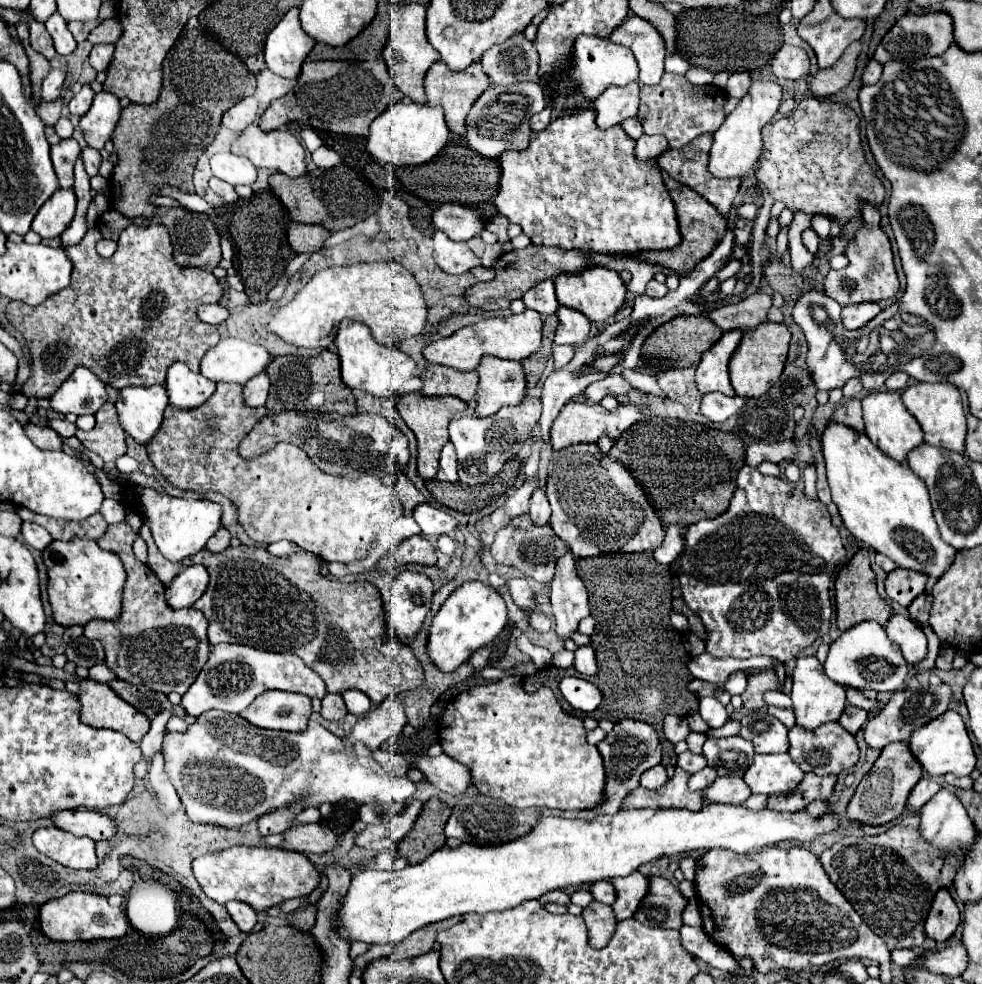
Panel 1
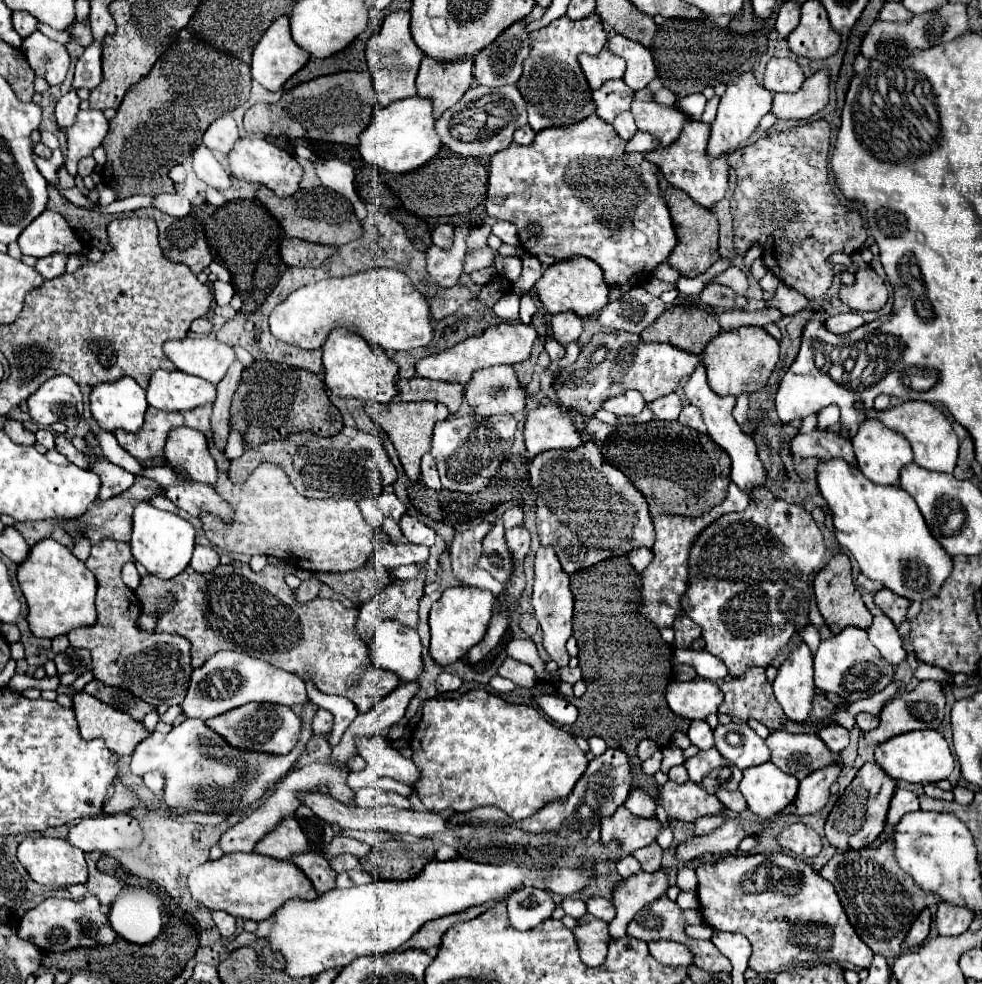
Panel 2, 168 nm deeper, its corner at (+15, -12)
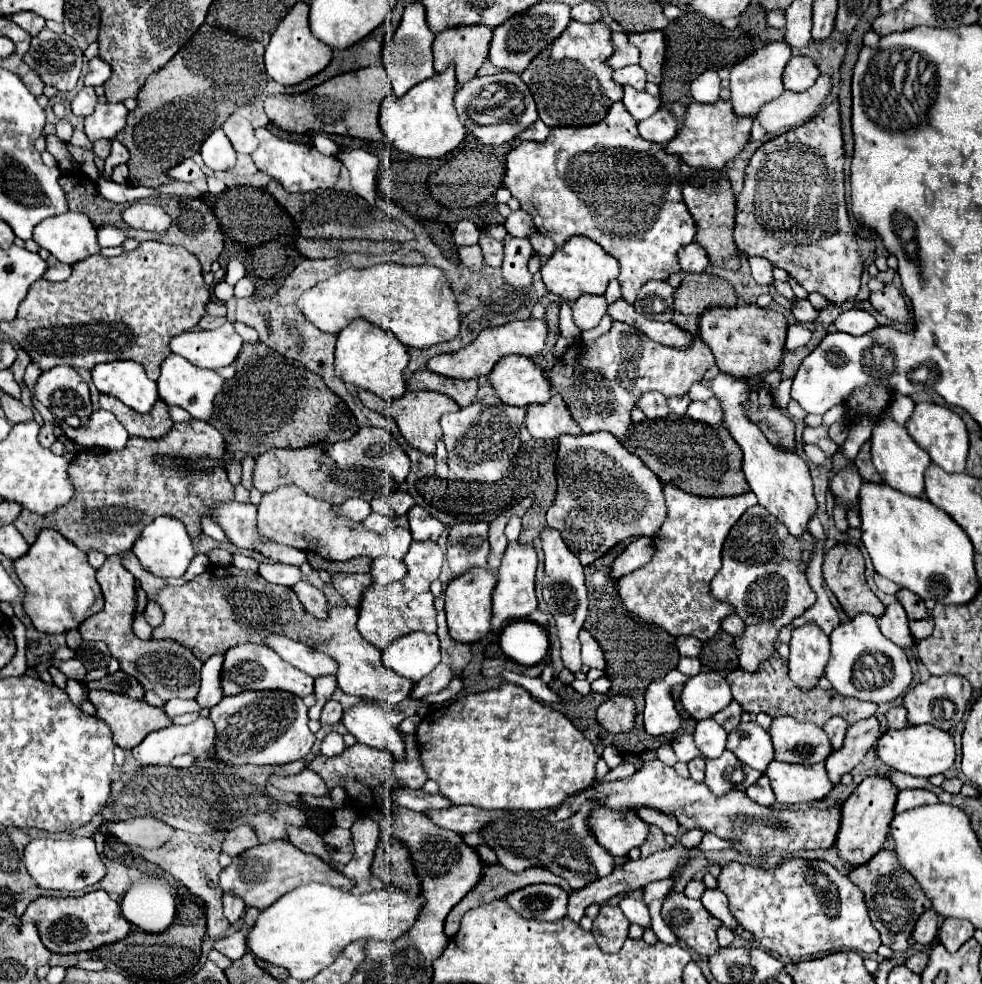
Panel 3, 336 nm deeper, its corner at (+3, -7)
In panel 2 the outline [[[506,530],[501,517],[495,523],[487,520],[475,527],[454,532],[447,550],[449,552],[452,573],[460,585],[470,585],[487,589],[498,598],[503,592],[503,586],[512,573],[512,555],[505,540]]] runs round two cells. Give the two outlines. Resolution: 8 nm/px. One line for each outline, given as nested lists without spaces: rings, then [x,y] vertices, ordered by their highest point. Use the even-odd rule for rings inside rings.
[[[500,517],[492,523],[483,538],[481,558],[477,560],[477,566],[503,584],[510,579],[512,573],[512,555],[506,544],[505,533]]]
[[[487,520],[475,527],[454,532],[447,550],[449,552],[452,573],[460,585],[470,585],[487,589],[498,598],[503,592],[503,583],[486,573],[479,566],[477,560],[481,558],[482,541],[491,529],[492,523]]]

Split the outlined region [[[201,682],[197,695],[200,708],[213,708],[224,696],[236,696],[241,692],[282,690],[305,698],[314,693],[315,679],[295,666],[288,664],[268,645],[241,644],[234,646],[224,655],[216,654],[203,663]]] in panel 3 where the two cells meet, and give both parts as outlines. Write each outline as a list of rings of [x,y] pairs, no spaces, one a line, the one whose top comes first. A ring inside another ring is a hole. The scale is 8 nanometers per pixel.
[[[248,643],[234,646],[234,648],[225,652],[220,683],[223,697],[236,696],[241,692],[282,690],[282,692],[290,692],[290,694],[295,694],[302,699],[314,693],[315,679],[288,664],[268,645]]]
[[[216,654],[203,663],[200,673],[200,689],[197,695],[197,702],[201,709],[211,709],[224,698],[220,683],[222,662],[224,662],[224,655]]]

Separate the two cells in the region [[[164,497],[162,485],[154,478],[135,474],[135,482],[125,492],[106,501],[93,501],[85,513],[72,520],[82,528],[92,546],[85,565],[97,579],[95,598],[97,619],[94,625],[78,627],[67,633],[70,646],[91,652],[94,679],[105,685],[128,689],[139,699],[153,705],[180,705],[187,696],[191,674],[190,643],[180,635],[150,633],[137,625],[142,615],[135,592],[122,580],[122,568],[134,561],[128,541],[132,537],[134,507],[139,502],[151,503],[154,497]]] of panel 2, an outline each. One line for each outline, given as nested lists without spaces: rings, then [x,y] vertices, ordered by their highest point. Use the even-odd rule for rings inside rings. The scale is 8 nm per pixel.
[[[135,474],[135,482],[125,492],[115,495],[106,501],[93,501],[85,510],[85,513],[72,520],[82,528],[82,533],[89,538],[91,546],[99,544],[103,540],[115,540],[127,543],[132,537],[134,524],[134,507],[139,502],[151,503],[154,497],[164,497],[165,491],[162,485],[155,482],[154,478]]]
[[[103,540],[93,545],[85,565],[97,579],[95,598],[97,619],[94,625],[78,627],[67,633],[70,646],[91,652],[94,679],[105,685],[128,689],[139,699],[153,705],[180,705],[187,696],[191,674],[190,643],[180,635],[150,633],[137,625],[142,615],[135,592],[122,580],[122,568],[134,561],[129,543]]]

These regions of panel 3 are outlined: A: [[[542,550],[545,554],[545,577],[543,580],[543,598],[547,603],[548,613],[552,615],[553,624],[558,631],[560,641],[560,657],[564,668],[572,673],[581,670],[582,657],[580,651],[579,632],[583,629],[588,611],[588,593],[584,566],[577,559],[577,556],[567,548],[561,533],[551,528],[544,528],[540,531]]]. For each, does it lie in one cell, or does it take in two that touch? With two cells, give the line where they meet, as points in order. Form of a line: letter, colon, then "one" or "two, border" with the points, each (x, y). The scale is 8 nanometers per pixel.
A: one

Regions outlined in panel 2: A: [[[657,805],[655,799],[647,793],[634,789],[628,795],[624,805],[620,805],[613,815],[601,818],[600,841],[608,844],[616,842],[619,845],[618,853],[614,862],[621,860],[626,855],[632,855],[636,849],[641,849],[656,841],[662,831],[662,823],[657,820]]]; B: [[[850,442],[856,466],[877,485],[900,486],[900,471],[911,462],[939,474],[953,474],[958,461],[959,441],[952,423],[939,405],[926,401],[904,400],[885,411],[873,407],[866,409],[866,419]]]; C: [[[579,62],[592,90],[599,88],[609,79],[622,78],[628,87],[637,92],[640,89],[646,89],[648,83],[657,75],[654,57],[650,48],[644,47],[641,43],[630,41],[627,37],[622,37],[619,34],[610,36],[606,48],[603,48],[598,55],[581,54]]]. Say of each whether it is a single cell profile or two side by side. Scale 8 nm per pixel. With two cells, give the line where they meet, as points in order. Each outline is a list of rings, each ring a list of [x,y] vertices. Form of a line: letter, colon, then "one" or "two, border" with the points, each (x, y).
A: two, border (624, 805), (635, 816), (656, 820)
B: two, border (866, 419), (877, 419), (886, 427), (898, 432), (909, 443), (914, 461)
C: two, border (606, 48), (608, 47), (625, 61), (623, 77)

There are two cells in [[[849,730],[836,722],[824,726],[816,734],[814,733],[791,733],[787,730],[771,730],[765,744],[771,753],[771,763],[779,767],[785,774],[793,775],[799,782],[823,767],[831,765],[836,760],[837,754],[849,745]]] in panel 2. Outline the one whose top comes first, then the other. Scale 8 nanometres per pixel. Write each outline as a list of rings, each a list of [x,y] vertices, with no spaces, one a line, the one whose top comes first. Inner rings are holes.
[[[836,722],[832,723],[832,725],[822,727],[816,735],[823,740],[823,743],[830,749],[830,752],[836,755],[840,751],[843,751],[843,749],[846,749],[850,743],[849,730],[840,724],[836,724]]]
[[[771,730],[767,739],[764,740],[771,753],[771,763],[779,767],[783,773],[796,777],[799,782],[813,773],[813,771],[831,765],[837,757],[836,754],[830,752],[830,749],[827,748],[827,745],[823,743],[819,736],[807,731],[806,733],[791,733],[787,730]]]

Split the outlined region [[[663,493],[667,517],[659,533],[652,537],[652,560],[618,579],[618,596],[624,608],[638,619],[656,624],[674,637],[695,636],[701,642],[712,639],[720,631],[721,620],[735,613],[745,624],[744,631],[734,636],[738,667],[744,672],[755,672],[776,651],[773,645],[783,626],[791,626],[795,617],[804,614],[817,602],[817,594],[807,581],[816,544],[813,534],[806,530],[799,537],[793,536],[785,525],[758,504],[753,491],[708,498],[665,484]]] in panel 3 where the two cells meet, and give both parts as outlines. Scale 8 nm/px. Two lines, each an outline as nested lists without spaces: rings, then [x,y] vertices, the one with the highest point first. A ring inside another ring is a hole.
[[[671,484],[663,485],[667,517],[659,533],[652,537],[654,555],[642,568],[618,579],[618,596],[624,608],[645,623],[656,624],[674,637],[695,636],[701,642],[720,631],[720,622],[734,614],[728,604],[710,596],[710,584],[722,565],[722,549],[729,529],[739,517],[758,503],[753,491],[708,498],[688,494]]]
[[[760,506],[749,507],[736,524],[729,529],[722,549],[722,565],[710,584],[710,596],[714,600],[728,604],[745,624],[744,631],[734,636],[734,647],[738,653],[738,667],[744,672],[755,672],[762,662],[766,662],[776,651],[775,641],[783,626],[790,625],[800,614],[817,602],[817,594],[807,581],[807,571],[813,558],[815,538],[810,531],[801,536],[793,536],[775,516]]]

